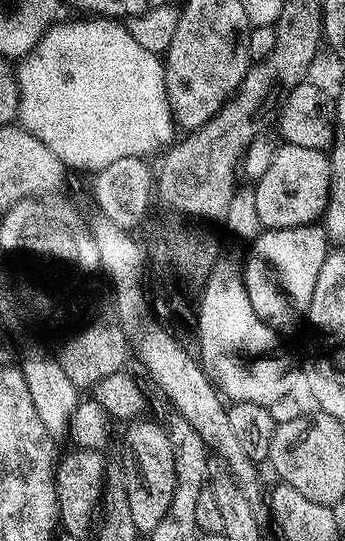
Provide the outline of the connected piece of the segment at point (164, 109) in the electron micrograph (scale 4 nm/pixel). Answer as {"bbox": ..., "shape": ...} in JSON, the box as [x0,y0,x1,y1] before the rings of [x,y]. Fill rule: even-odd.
{"bbox":[16,18,176,172],"shape":[[[78,18],[71,24],[55,22],[47,28],[41,37],[34,43],[34,47],[16,64],[16,77],[18,83],[18,120],[21,127],[39,139],[56,156],[63,161],[67,169],[77,170],[79,167],[93,168],[99,172],[104,166],[112,166],[120,158],[133,156],[149,157],[149,152],[157,153],[165,149],[175,139],[176,126],[172,121],[170,106],[166,103],[166,69],[163,61],[155,53],[144,50],[132,38],[129,27],[114,18]]]}

